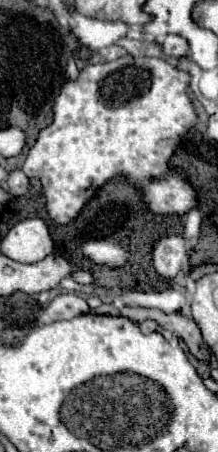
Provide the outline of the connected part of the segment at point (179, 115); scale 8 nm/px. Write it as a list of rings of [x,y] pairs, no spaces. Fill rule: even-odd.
[[[120,57],[118,61],[86,65],[76,81],[66,81],[54,103],[54,121],[44,127],[30,147],[24,161],[24,175],[36,177],[42,183],[46,209],[56,223],[70,223],[84,203],[114,175],[130,175],[134,183],[146,183],[146,205],[152,213],[188,213],[196,207],[196,191],[184,175],[174,175],[168,169],[174,147],[186,131],[196,123],[196,111],[188,99],[188,73],[174,69],[164,59],[154,57]]]

